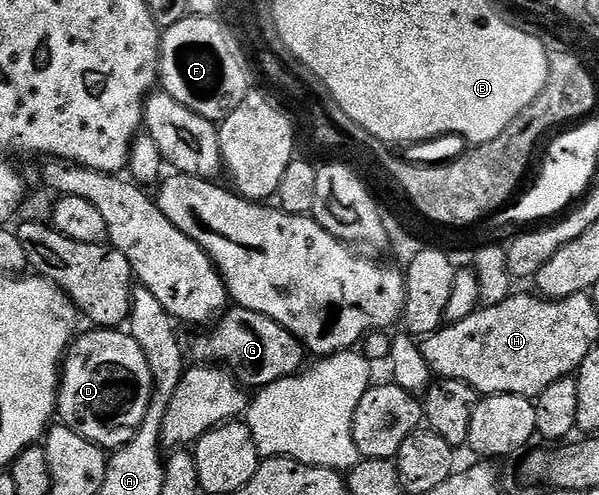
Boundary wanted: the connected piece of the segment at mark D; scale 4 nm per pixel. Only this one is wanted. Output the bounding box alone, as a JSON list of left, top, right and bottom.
[57,328,153,452]

